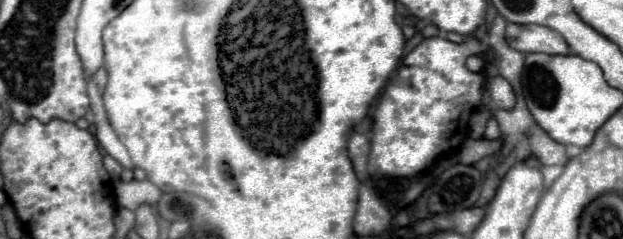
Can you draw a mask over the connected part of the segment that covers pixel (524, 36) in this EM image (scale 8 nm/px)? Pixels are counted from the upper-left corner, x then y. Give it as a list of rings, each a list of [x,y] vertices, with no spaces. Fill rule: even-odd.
[[[508,24],[506,42],[514,50],[526,52],[526,54],[528,52],[546,52],[546,54],[566,54],[568,52],[568,46],[558,32],[546,26],[538,26],[538,24],[528,24],[528,26]]]

